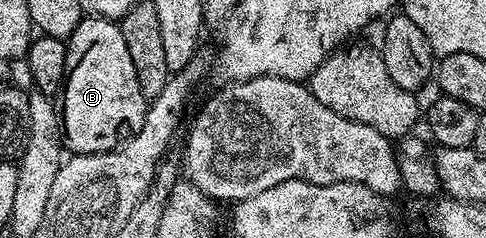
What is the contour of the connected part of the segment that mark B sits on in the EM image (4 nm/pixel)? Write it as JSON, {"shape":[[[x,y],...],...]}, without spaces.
{"shape":[[[86,17],[72,32],[66,44],[66,76],[62,82],[61,99],[60,124],[67,152],[76,155],[95,155],[112,151],[119,146],[125,127],[137,129],[142,126],[146,119],[148,100],[140,89],[140,81],[136,81],[136,65],[132,65],[128,45],[124,45],[124,33],[115,20]]]}

